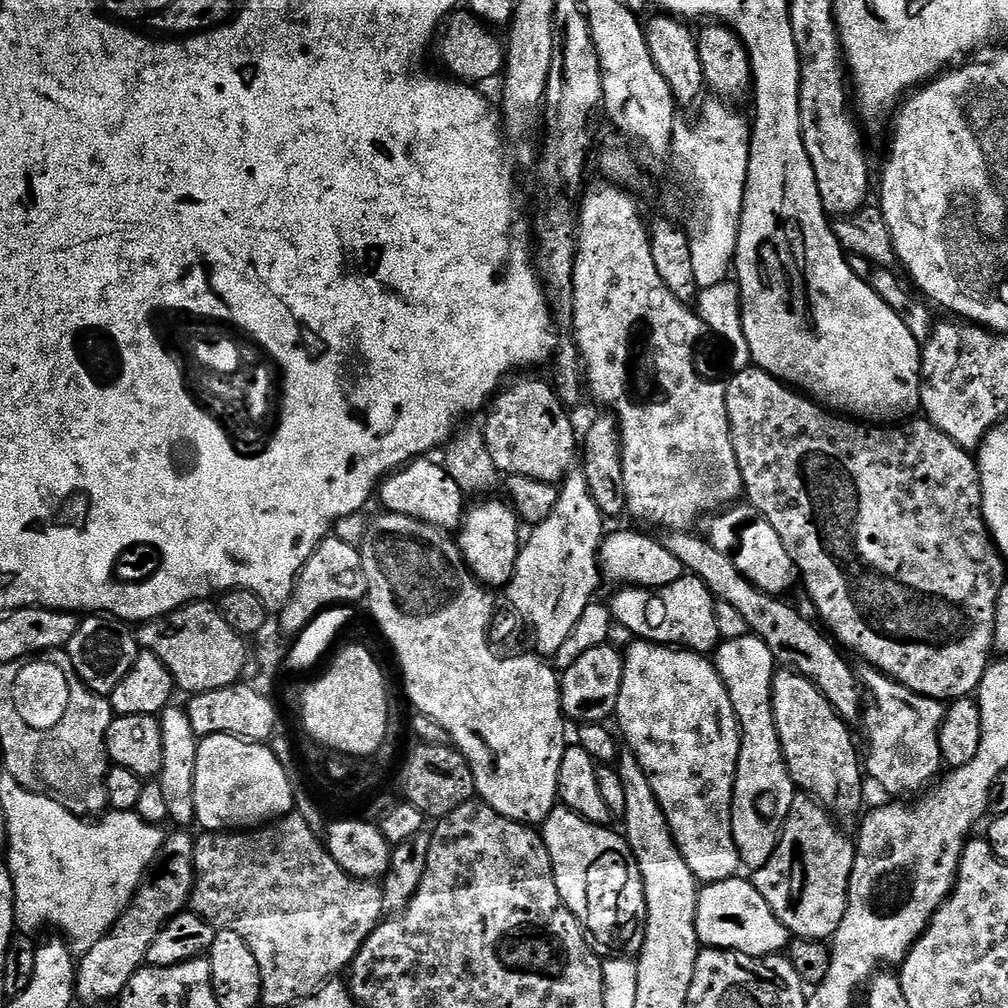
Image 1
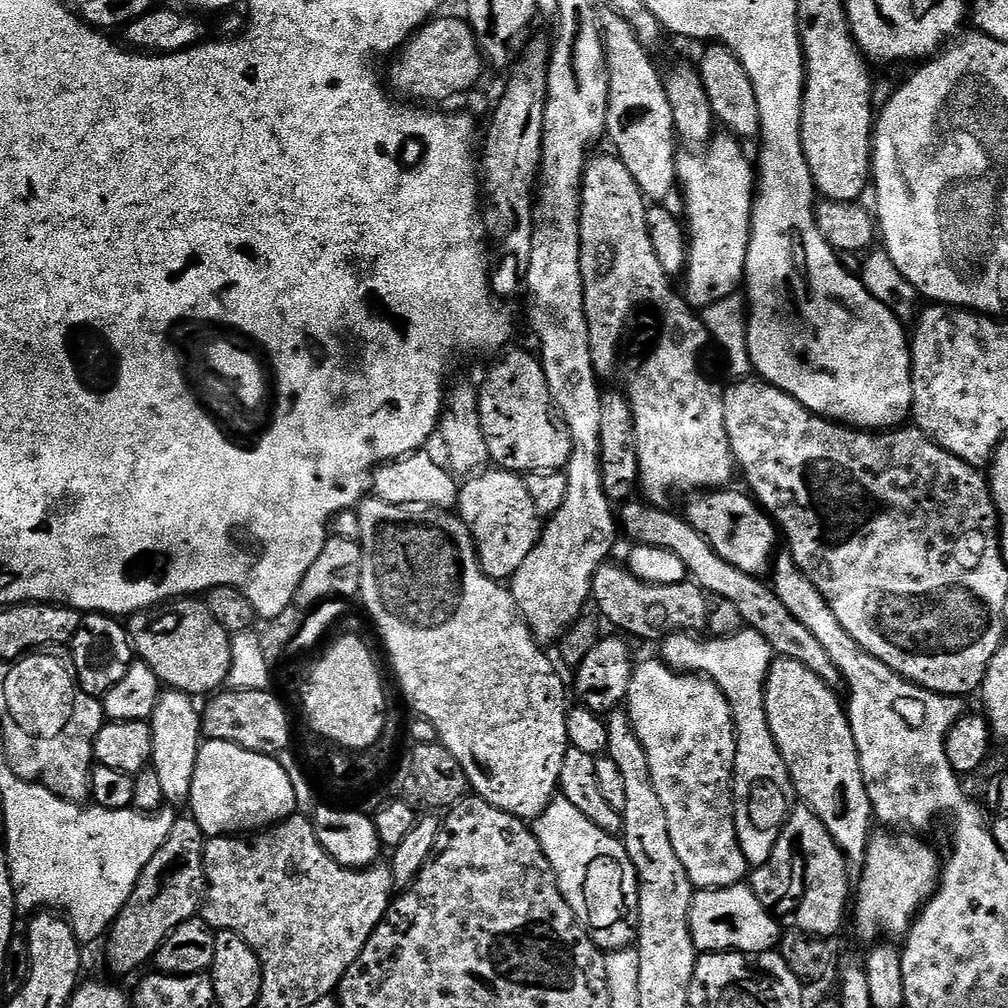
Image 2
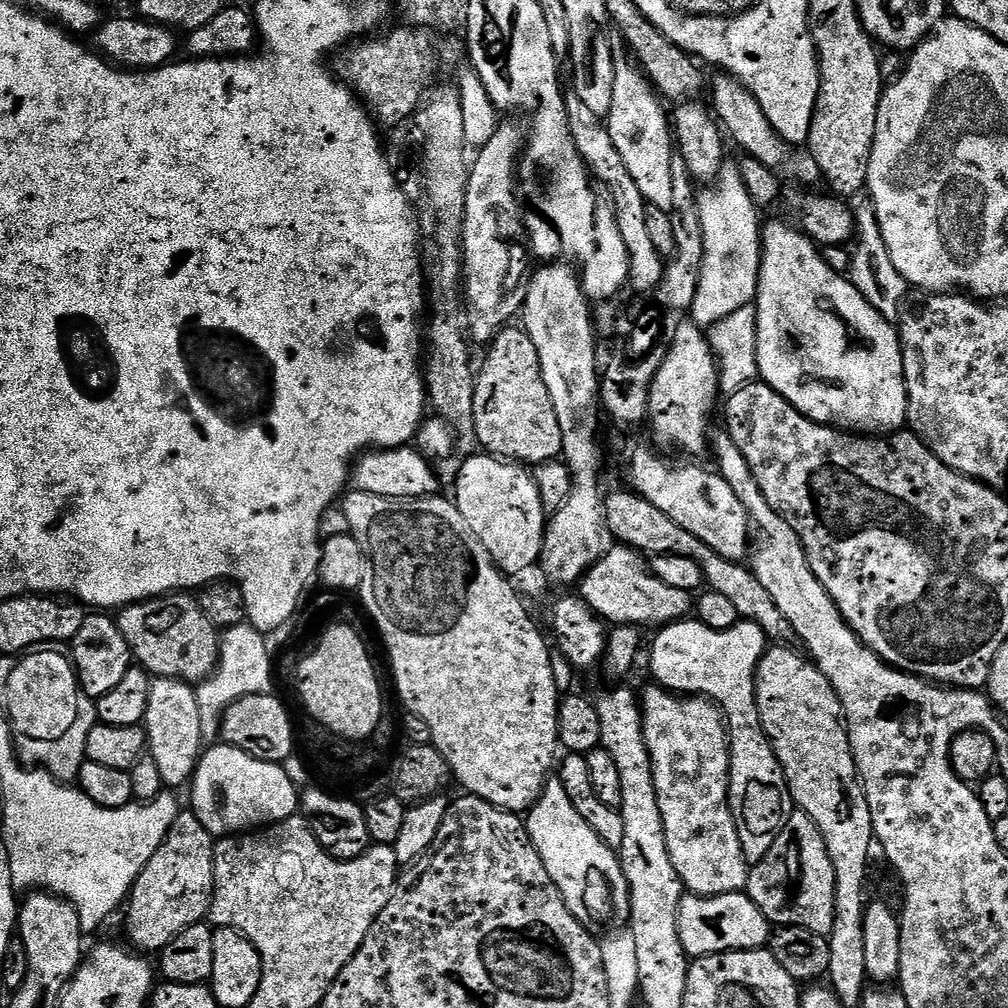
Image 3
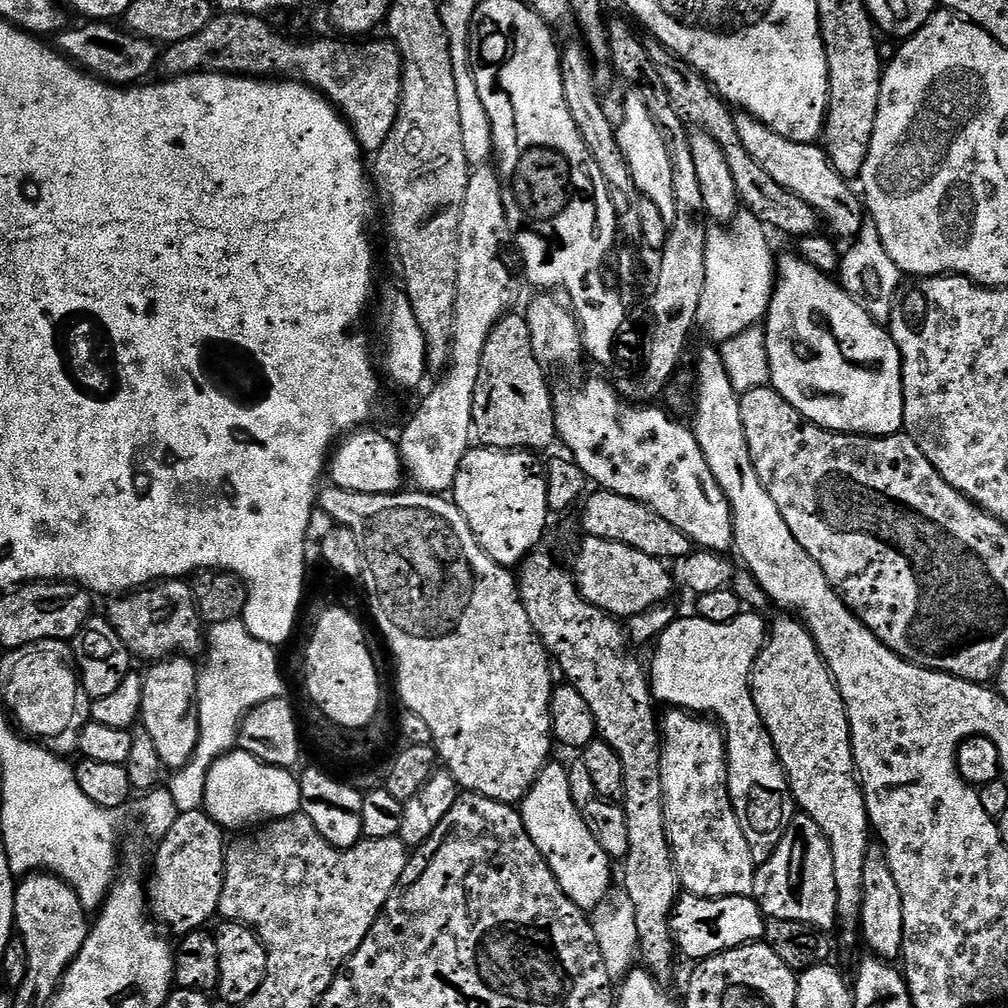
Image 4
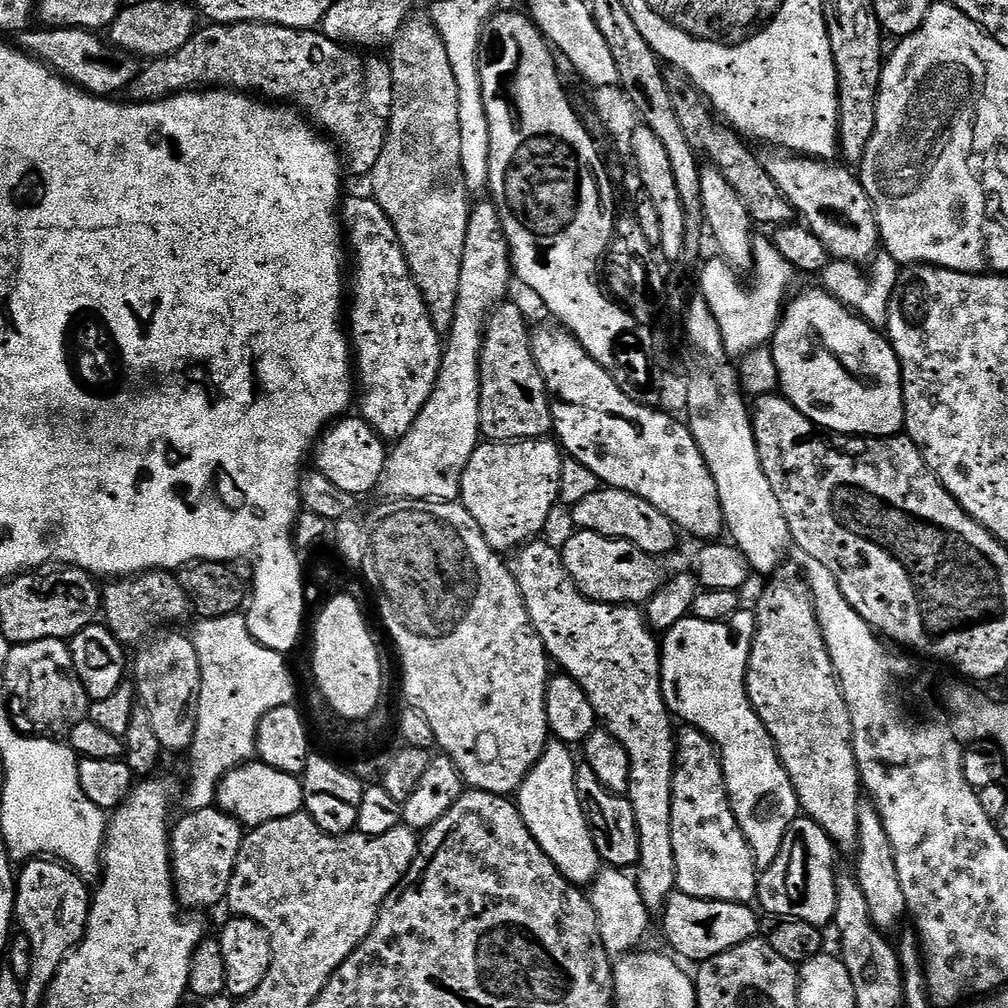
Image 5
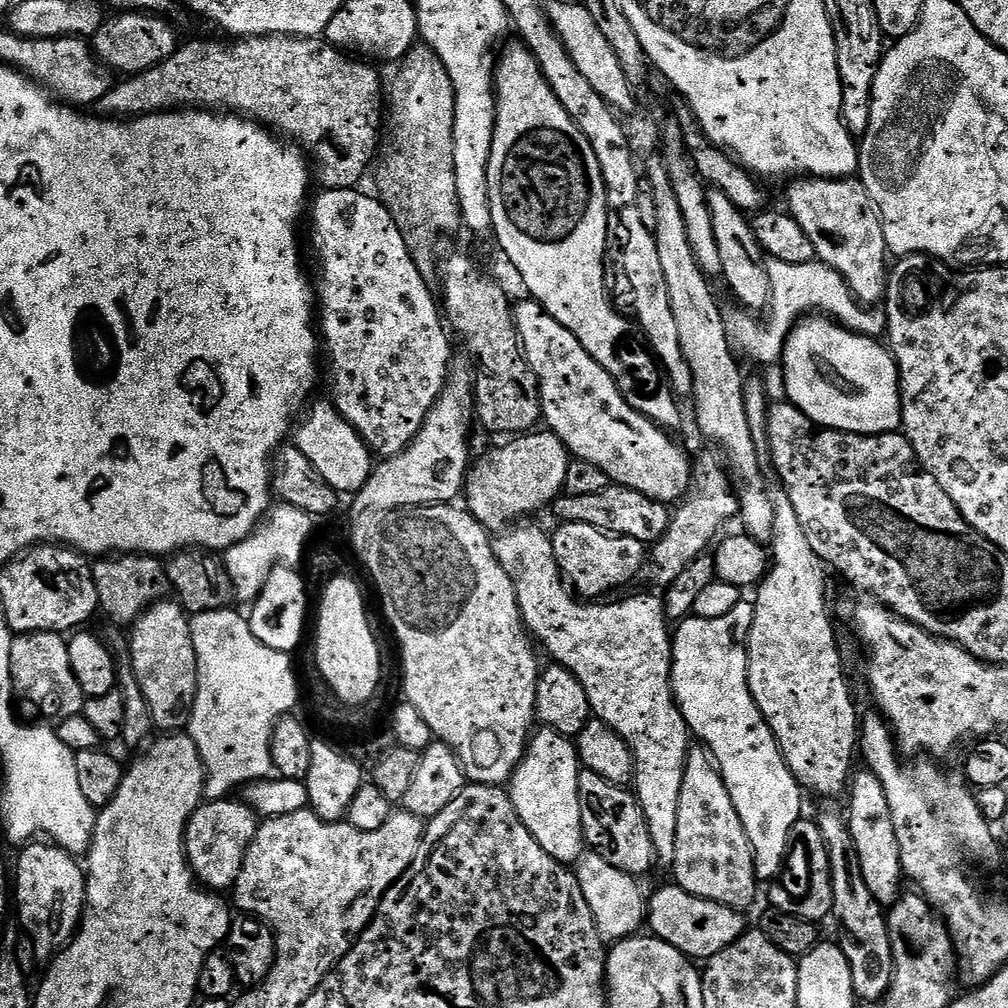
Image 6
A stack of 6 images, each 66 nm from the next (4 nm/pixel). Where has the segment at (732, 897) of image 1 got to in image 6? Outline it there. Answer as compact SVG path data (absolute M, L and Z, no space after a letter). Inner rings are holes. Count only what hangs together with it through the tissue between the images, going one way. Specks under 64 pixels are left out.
M679 886L671 887L660 888L653 896L651 893L646 904L646 924L651 935L657 940L664 940L689 958L707 962L711 956L726 950L726 946L730 946L739 936L744 935L746 925L740 917L743 915L737 909L703 900Z

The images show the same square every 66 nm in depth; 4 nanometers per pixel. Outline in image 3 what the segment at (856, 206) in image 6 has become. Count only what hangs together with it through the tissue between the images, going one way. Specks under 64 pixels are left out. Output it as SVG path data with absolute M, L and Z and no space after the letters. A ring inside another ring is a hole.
M716 74L716 77L714 77L713 80L711 77L710 92L711 92L711 88L712 88L712 104L710 103L711 111L714 113L715 119L718 121L721 129L723 129L723 131L726 133L727 139L729 141L731 141L731 143L733 140L733 142L736 143L737 146L741 148L741 150L742 150L741 153L743 153L744 156L754 157L754 159L756 159L758 162L762 162L762 166L766 166L767 168L769 168L770 171L772 171L774 173L783 174L785 177L787 177L786 175L788 175L789 178L792 180L801 180L801 182L804 183L801 185L812 186L812 185L808 185L808 184L816 184L817 183L819 185L821 183L822 177L820 175L820 171L818 170L818 164L816 162L814 162L814 158L812 157L812 155L810 155L806 150L797 150L795 147L793 147L793 145L786 144L784 142L784 140L781 139L781 137L779 135L777 135L776 131L774 130L774 126L770 126L770 122L766 118L766 114L762 114L762 106L758 106L758 102L754 98L754 94L750 94L749 92L747 92L743 88L743 86L741 86L741 84L739 84L736 81L736 79L734 77L729 76L727 74Z

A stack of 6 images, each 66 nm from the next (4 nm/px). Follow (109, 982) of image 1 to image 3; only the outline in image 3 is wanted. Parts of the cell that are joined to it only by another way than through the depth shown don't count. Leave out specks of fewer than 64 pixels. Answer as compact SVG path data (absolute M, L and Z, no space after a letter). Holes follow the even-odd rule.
M191 810L181 811L178 818L174 818L174 826L166 834L162 846L154 850L154 858L146 862L142 874L134 882L128 893L126 909L128 908L128 936L132 939L131 947L140 954L159 954L167 944L174 942L182 930L201 923L208 915L208 908L212 905L212 891L214 890L214 858L216 857L216 840L198 822L198 818Z

